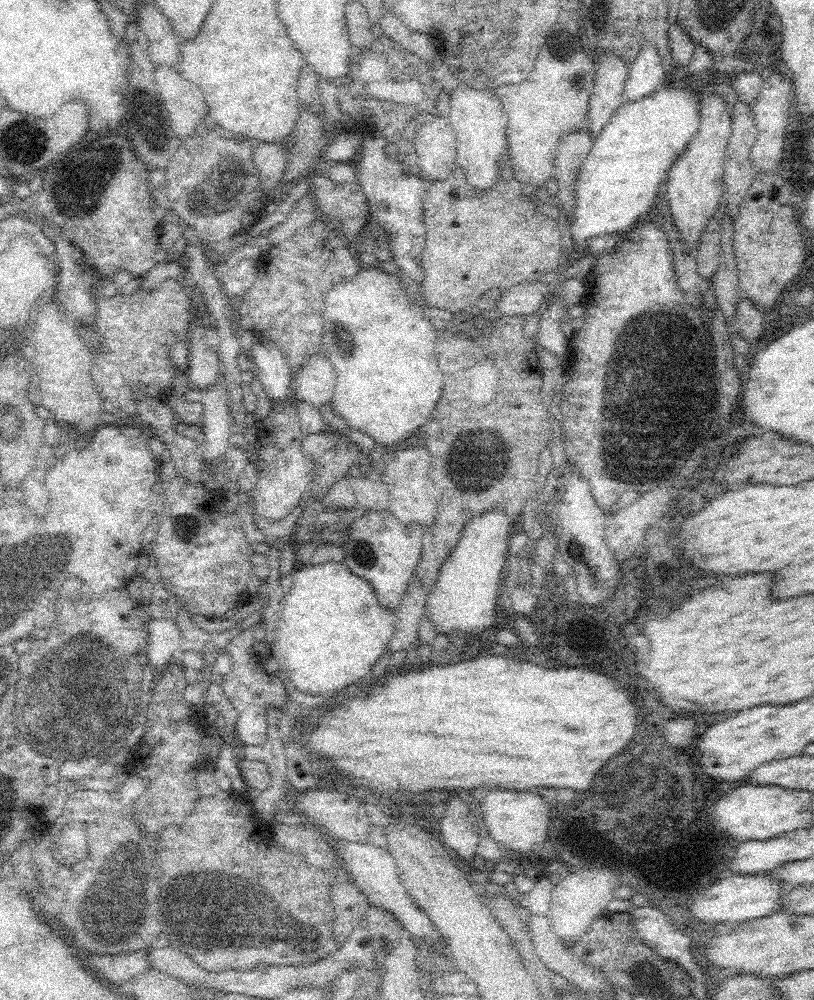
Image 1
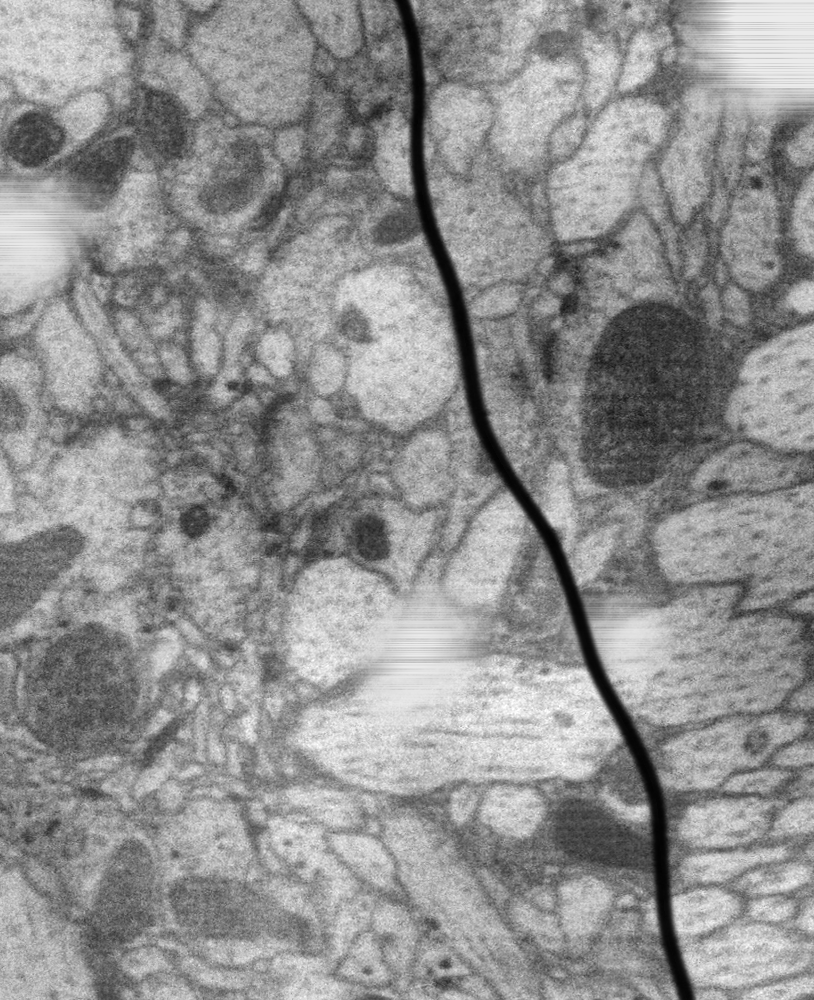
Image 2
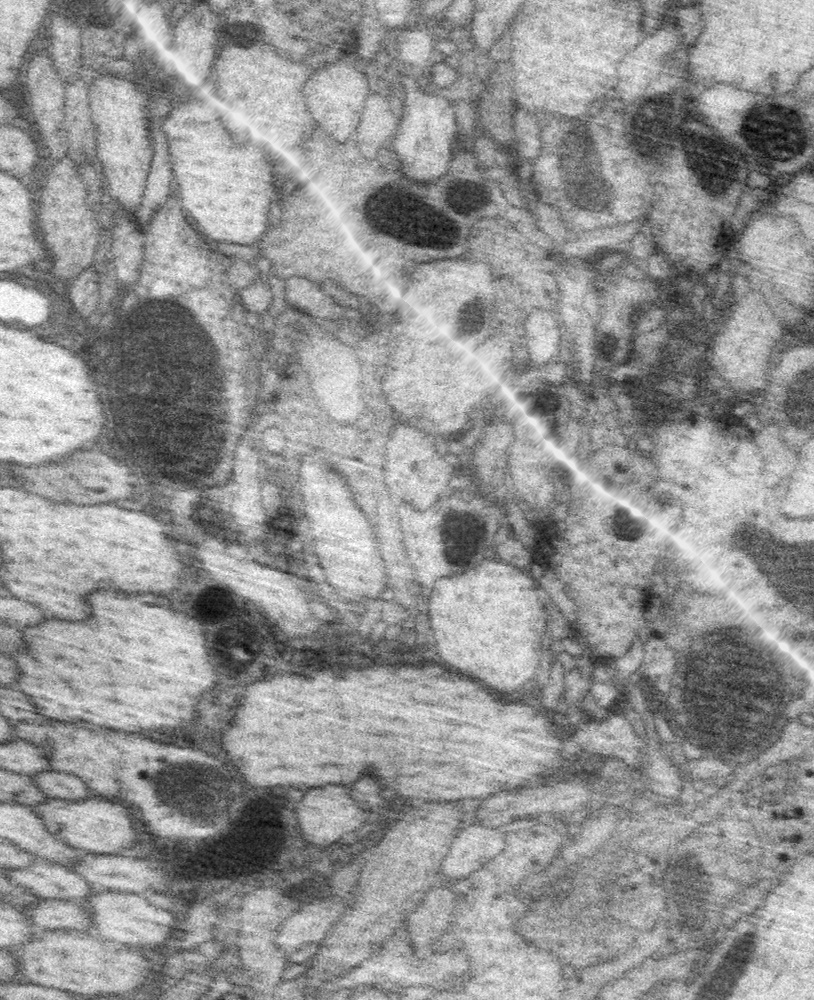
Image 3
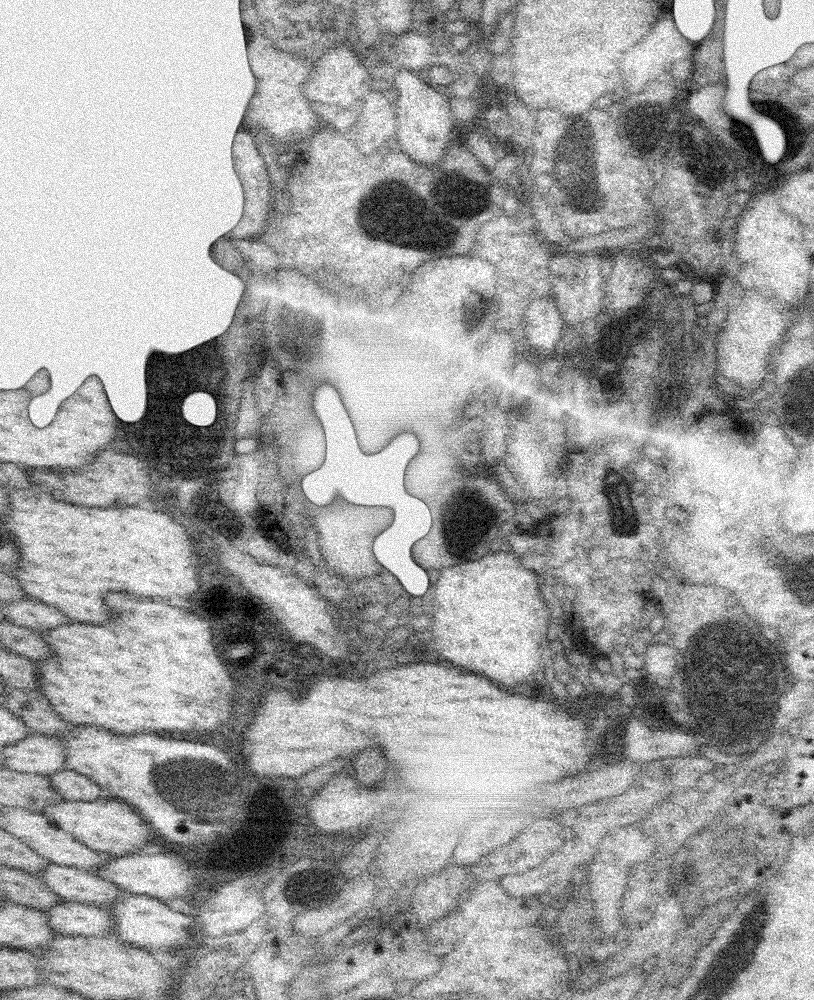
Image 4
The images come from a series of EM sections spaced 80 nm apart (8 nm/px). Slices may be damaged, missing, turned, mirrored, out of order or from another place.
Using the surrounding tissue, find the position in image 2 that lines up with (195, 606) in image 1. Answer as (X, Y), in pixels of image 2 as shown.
(200, 604)

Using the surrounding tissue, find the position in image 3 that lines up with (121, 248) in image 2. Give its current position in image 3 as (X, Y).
(694, 245)

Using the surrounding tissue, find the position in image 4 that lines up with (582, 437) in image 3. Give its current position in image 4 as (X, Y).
(595, 441)

